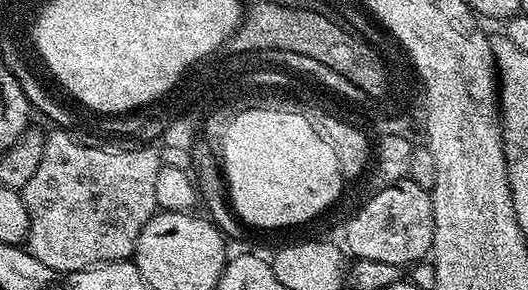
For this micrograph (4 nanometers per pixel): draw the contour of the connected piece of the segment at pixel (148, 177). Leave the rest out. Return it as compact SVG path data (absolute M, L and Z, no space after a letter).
M53 130L57 132L49 132L45 137L45 149L43 150L43 158L39 162L39 170L35 170L31 182L27 182L25 188L20 189L23 202L27 206L27 214L29 215L29 235L27 237L27 251L35 254L35 258L39 258L39 262L51 266L51 270L55 274L72 274L82 272L88 268L93 268L96 264L116 265L117 260L125 262L130 259L137 251L137 239L143 230L143 226L147 226L149 219L158 211L157 199L155 198L155 178L159 178L159 170L161 169L161 154L155 147L153 148L137 148L141 146L123 146L127 148L96 148L93 144L80 144L77 140L72 140L68 136L68 131Z

